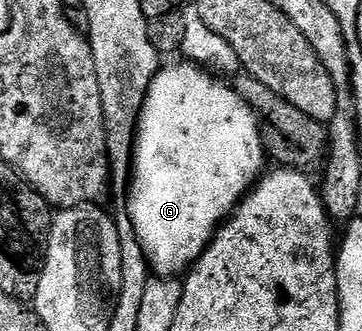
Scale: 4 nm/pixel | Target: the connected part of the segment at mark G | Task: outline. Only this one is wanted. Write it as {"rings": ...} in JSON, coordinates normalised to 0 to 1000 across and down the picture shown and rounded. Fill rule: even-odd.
{"rings":[[[503,193],[506,199],[472,199],[442,208],[401,290],[395,335],[384,353],[384,378],[367,420],[367,480],[373,477],[373,541],[362,550],[362,650],[359,662],[390,725],[390,749],[406,767],[406,789],[425,825],[439,834],[494,834],[525,819],[572,758],[572,740],[594,716],[597,695],[624,674],[646,650],[657,619],[682,595],[696,562],[715,547],[729,523],[727,486],[740,486],[743,468],[732,450],[732,405],[721,390],[721,360],[696,332],[655,275],[624,245],[599,242],[591,221],[575,218],[555,199],[536,193]]]}

